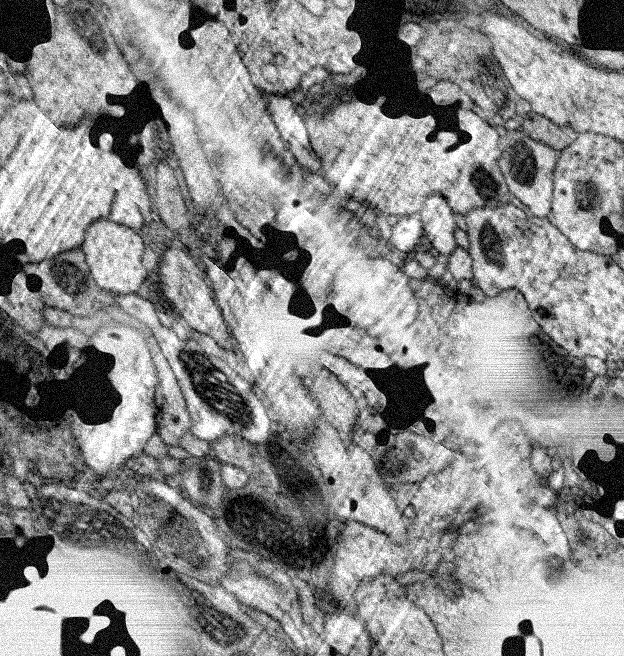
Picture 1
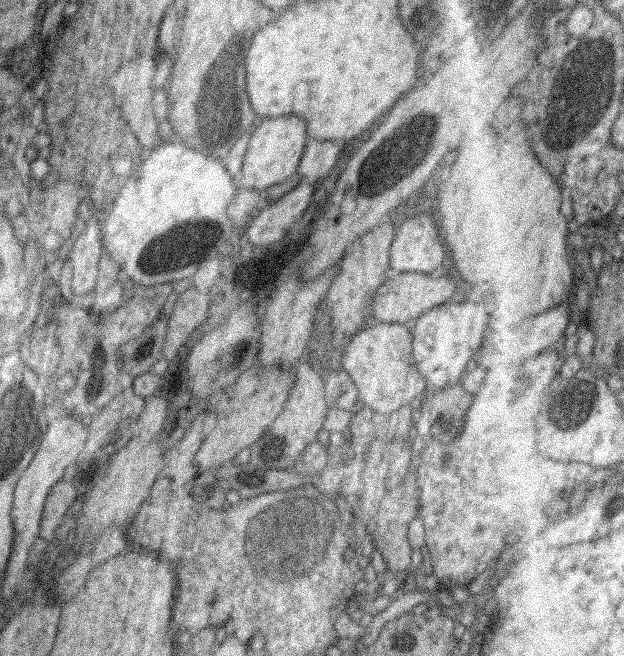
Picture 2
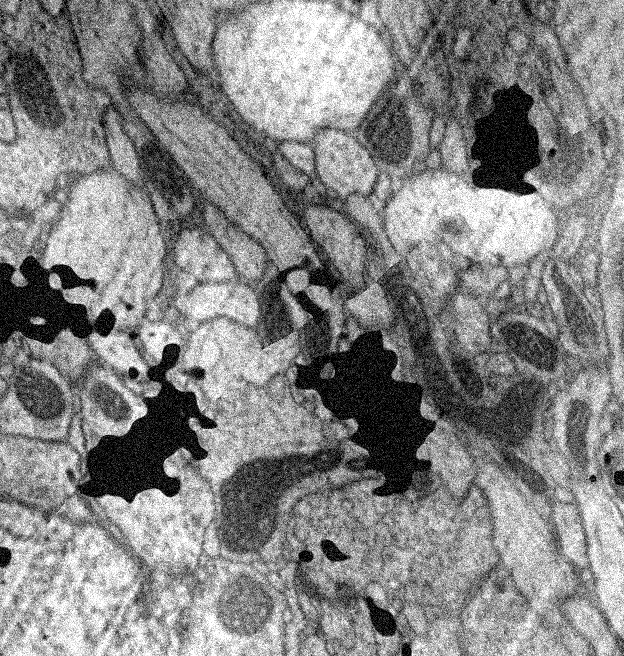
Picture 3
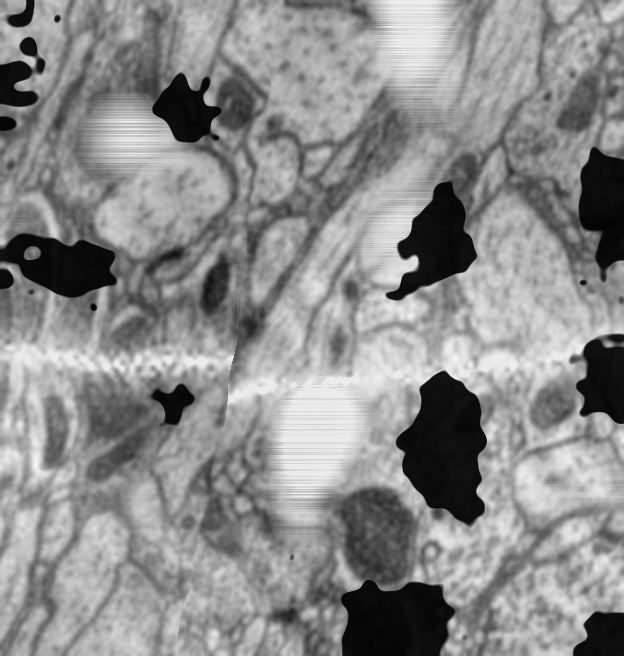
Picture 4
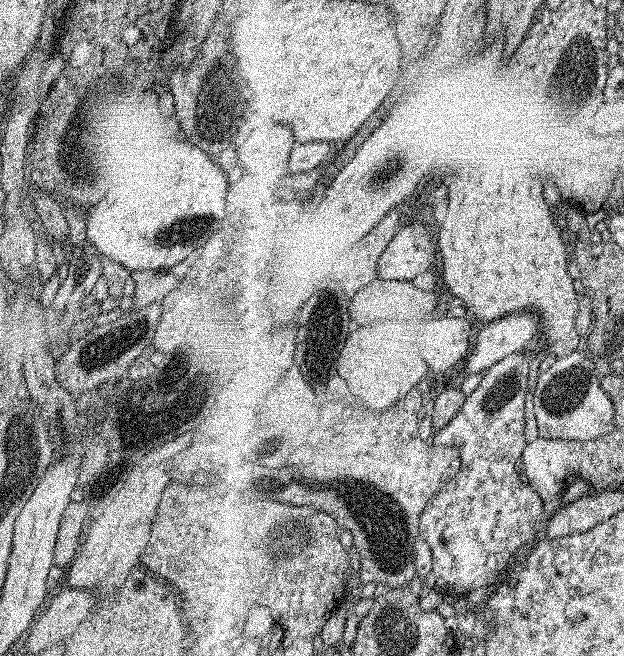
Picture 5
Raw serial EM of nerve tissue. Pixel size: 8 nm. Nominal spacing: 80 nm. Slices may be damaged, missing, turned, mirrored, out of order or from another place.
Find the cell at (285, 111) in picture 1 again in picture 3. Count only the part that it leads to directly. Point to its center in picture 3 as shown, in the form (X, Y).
(125, 159)

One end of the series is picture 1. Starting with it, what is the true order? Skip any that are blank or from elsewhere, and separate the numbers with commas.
1, 4, 3, 5, 2

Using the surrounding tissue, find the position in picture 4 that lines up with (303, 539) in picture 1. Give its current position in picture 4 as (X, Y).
(111, 445)

